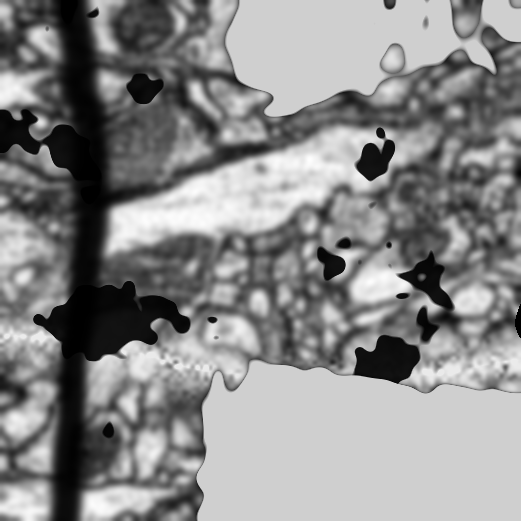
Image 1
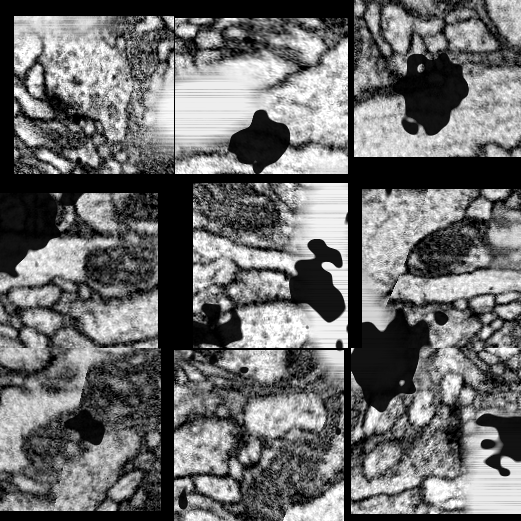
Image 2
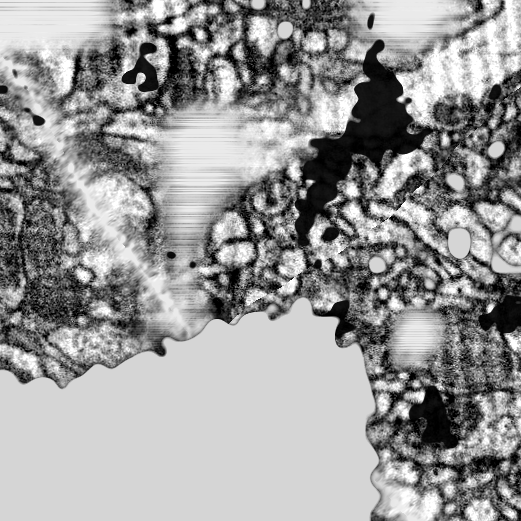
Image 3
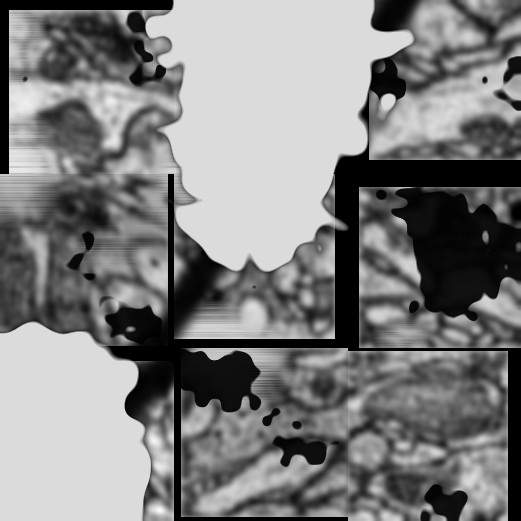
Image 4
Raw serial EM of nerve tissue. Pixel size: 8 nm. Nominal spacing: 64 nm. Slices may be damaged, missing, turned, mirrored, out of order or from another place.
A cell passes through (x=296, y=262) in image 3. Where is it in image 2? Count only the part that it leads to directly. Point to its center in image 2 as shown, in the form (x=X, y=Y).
(x=451, y=387)

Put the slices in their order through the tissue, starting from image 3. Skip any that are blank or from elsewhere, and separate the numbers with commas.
3, 4, 2, 1

